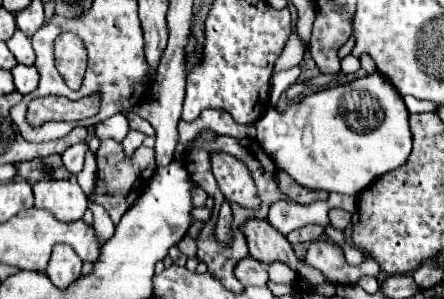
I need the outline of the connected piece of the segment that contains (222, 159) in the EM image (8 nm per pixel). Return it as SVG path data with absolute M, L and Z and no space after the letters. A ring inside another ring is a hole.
M215 152L211 154L211 168L215 180L227 200L237 202L243 208L259 208L259 194L255 190L255 180L247 170L245 162L231 158L231 154Z

